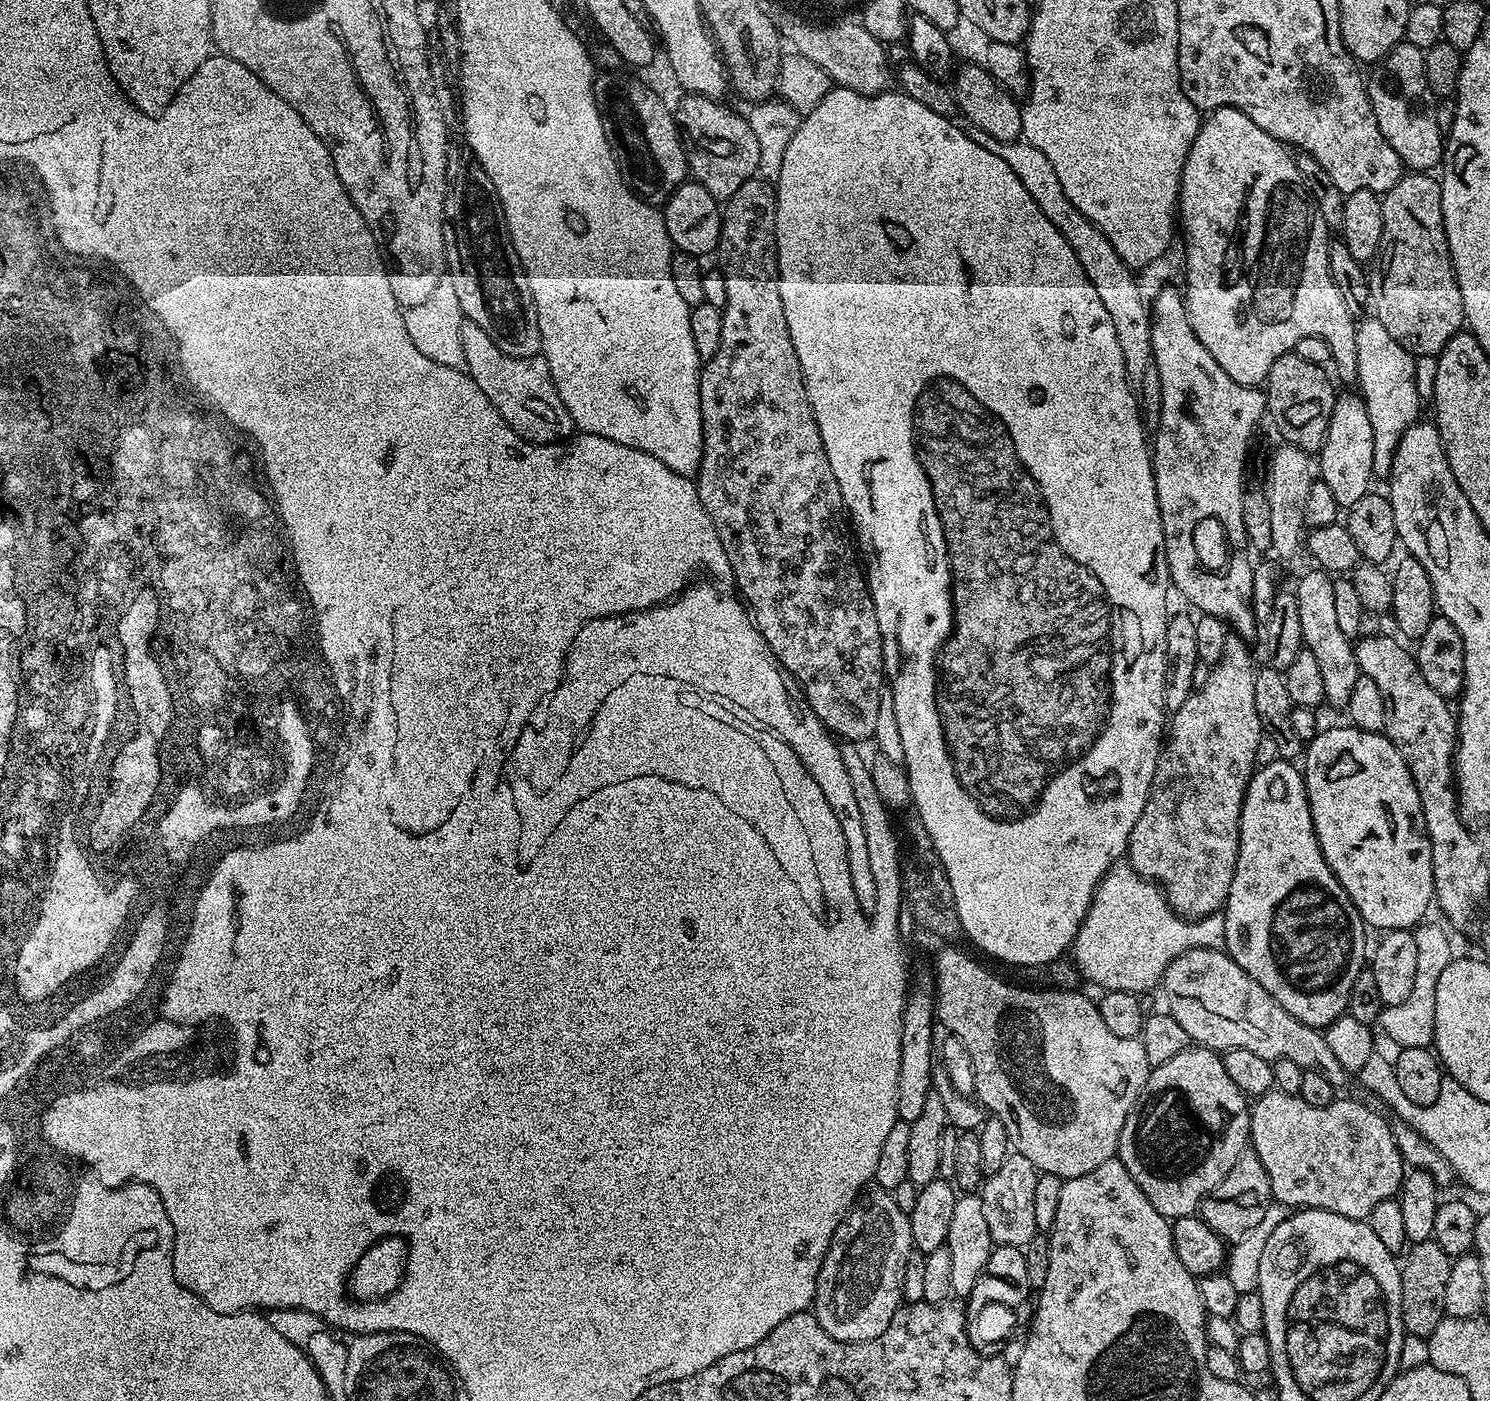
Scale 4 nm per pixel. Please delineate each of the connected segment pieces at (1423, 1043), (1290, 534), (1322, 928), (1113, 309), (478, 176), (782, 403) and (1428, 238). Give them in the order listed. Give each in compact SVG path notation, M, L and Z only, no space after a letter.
M1424 922L1415 929L1416 945L1418 946L1418 963L1414 973L1414 987L1410 990L1410 998L1401 1004L1389 1004L1380 1013L1378 1028L1388 1036L1400 1042L1410 1042L1411 1047L1427 1048L1434 1038L1434 1004L1435 991L1438 990L1438 978L1442 978L1442 970L1450 966L1454 958L1452 940L1448 937L1447 927L1439 928L1436 924Z
M1281 443L1279 447L1268 464L1266 493L1271 515L1271 551L1284 561L1290 559L1299 548L1301 551L1305 543L1306 502L1310 502L1310 490L1320 480L1320 462L1313 453L1293 444Z
M1292 762L1275 763L1261 763L1257 767L1252 774L1251 785L1244 795L1242 814L1240 815L1238 862L1234 870L1234 882L1230 882L1228 903L1222 909L1224 917L1224 942L1222 948L1223 951L1227 952L1230 959L1238 962L1238 966L1242 966L1242 970L1246 970L1246 974L1250 974L1250 978L1254 978L1254 982L1258 982L1258 986L1262 986L1262 990L1266 990L1266 994L1270 994L1270 998L1274 998L1274 1002L1278 1002L1278 1006L1282 1006L1282 1010L1286 1010L1286 1014L1294 1014L1294 1018L1298 1018L1298 1022L1304 1022L1306 1026L1323 1030L1332 1025L1339 1016L1347 1013L1348 1003L1350 1002L1350 990L1354 990L1354 982L1358 978L1358 974L1365 971L1364 932L1366 933L1366 925L1364 919L1358 914L1354 902L1346 894L1342 882L1338 882L1338 878L1330 870L1330 866L1322 854L1320 843L1314 830L1312 811L1308 805L1308 791L1304 785L1303 771Z
M973 129L972 138L980 146L985 146L990 154L995 154L1018 174L1018 182L1030 190L1034 202L1038 202L1038 210L1058 226L1062 238L1070 242L1070 250L1082 262L1082 270L1086 270L1086 278L1090 278L1090 286L1101 300L1102 306L1110 314L1110 322L1114 322L1114 334L1118 334L1118 347L1122 349L1122 362L1126 366L1129 381L1138 382L1146 370L1153 368L1152 362L1152 318L1146 296L1140 293L1140 284L1136 281L1137 273L1128 267L1128 263L1114 250L1114 246L1106 238L1104 232L1098 231L1089 220L1084 217L1066 198L1066 190L1062 190L1062 182L1058 182L1058 174L1054 174L1054 166L1050 166L1050 158L1042 154L1034 146L1030 146L1023 139L1001 142L998 138L991 138L985 131Z
M466 142L449 143L446 158L446 198L444 199L444 258L446 274L453 279L455 293L463 315L469 321L476 322L503 352L511 349L507 340L516 340L514 354L518 358L540 356L540 331L538 330L538 314L534 306L534 298L530 294L530 286L526 282L526 274L520 265L518 254L509 251L508 268L512 276L504 276L504 248L509 247L508 225L504 222L504 211L500 205L498 194L494 190L494 182L482 170L476 160L472 147Z
M753 178L742 182L742 187L728 199L722 208L720 245L715 251L715 255L720 256L718 270L724 275L726 282L726 306L722 310L724 313L722 346L718 346L718 354L714 358L703 361L700 370L704 453L700 471L696 473L694 479L702 506L710 522L714 522L714 530L718 530L722 550L726 550L726 558L730 558L731 579L736 580L737 590L735 591L750 609L756 629L768 643L768 648L776 655L781 668L800 685L800 690L808 700L808 705L812 707L816 717L828 727L829 732L841 741L863 744L862 742L873 739L878 721L880 692L886 688L882 634L878 630L878 614L874 610L872 592L868 589L865 569L861 565L859 568L858 565L852 564L857 549L854 547L854 536L850 531L850 520L846 515L842 490L838 486L838 478L834 478L834 470L830 470L830 458L826 458L822 434L818 430L806 394L802 366L798 362L798 354L794 350L790 330L786 326L786 310L782 310L782 294L780 293L780 271L776 265L776 189L769 181L767 184L766 181L760 179Z
M1418 171L1401 176L1400 181L1390 191L1383 193L1382 222L1384 223L1384 243L1382 245L1382 257L1384 256L1384 261L1380 264L1380 277L1377 280L1375 277L1370 284L1370 304L1373 309L1376 307L1374 319L1382 322L1382 326L1386 326L1387 332L1394 337L1394 342L1398 342L1398 346L1402 346L1407 352L1411 352L1413 357L1437 357L1440 351L1446 346L1446 342L1450 342L1450 338L1454 338L1454 334L1461 331L1466 324L1464 307L1462 306L1462 290L1458 290L1458 278L1452 265L1452 255L1450 254L1450 246L1446 238L1446 226L1442 218L1442 190L1440 189L1439 179L1435 175L1432 177L1432 174Z

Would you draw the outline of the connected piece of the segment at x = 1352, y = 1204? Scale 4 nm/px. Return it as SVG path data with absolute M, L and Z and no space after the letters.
M1271 1090L1259 1097L1251 1105L1250 1111L1252 1113L1250 1148L1251 1151L1255 1152L1256 1157L1260 1159L1262 1166L1266 1166L1266 1174L1270 1178L1270 1190L1272 1191L1272 1198L1275 1203L1287 1206L1292 1210L1321 1208L1327 1212L1342 1214L1342 1218L1367 1221L1370 1210L1374 1210L1374 1206L1378 1206L1380 1202L1393 1199L1399 1193L1400 1185L1404 1183L1406 1165L1402 1154L1398 1150L1398 1142L1392 1133L1393 1125L1391 1123L1387 1124L1374 1109L1367 1108L1362 1101L1337 1098L1333 1100L1330 1106L1310 1106L1310 1102L1303 1100L1300 1095L1291 1096L1290 1094L1282 1094L1281 1092Z

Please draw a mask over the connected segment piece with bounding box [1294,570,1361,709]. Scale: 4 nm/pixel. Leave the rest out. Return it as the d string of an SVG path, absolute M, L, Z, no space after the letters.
M1323 570L1311 571L1294 585L1304 648L1314 654L1314 659L1322 669L1322 683L1326 685L1325 701L1343 709L1350 702L1350 694L1354 694L1354 682L1358 682L1361 676L1356 649L1350 637L1342 634L1336 621L1333 577Z

